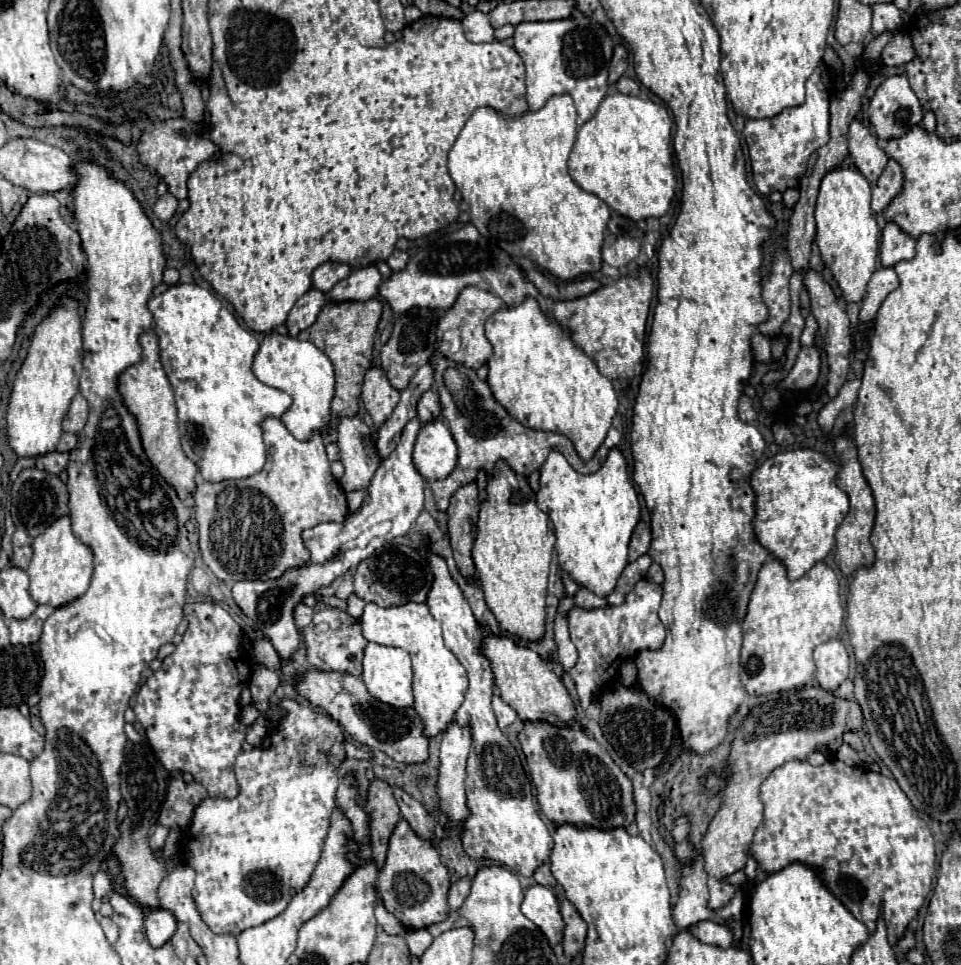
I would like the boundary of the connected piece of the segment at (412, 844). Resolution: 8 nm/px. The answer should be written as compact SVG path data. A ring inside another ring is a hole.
M401 821L389 841L387 861L379 871L377 891L383 899L385 909L395 915L407 931L427 929L433 923L441 923L447 919L447 891L449 891L449 873L447 867L439 859L439 851L429 843L421 841L407 821Z

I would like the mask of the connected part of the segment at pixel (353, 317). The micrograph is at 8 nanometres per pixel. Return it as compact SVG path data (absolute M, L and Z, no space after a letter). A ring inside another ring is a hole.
M377 299L325 303L321 313L317 315L317 321L309 329L299 333L301 341L309 341L317 349L321 349L335 367L337 387L331 403L331 411L335 417L351 417L351 415L357 415L359 411L361 383L373 359L373 337L375 337L379 317L381 317L381 303Z

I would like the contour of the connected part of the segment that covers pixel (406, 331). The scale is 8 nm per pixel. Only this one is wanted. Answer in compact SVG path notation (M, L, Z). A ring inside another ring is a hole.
M413 309L395 321L391 337L381 349L381 365L387 371L387 379L395 389L403 391L409 385L415 371L431 359L437 343L435 337L437 321L439 321L437 311L429 311L429 309Z

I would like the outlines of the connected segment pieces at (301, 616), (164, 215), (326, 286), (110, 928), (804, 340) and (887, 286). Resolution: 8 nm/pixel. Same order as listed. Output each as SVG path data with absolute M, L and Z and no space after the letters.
M297 605L295 607L295 611L293 611L293 617L295 617L295 625L299 627L299 629L303 629L303 627L307 627L309 623L311 623L311 619L313 619L313 609L311 607L307 607L307 605Z
M165 193L165 195L161 195L161 197L157 199L153 211L155 211L155 215L157 215L159 219L169 221L169 219L173 217L173 213L177 211L177 205L179 205L179 199L177 199L175 195L171 195L171 193Z
M333 261L323 263L311 275L313 287L319 289L319 291L323 291L323 293L327 293L327 291L331 291L331 287L335 283L339 283L341 279L345 279L349 275L349 271L351 271L349 265L343 265L343 263L333 263Z
M103 917L103 919L101 919L101 927L103 927L103 933L105 933L107 941L109 941L109 943L115 943L115 939L117 939L117 935L119 935L117 925L115 925L109 917Z
M809 315L809 317L805 319L805 329L803 329L803 335L801 335L801 345L803 345L803 347L811 347L811 345L813 345L815 331L817 331L817 321L815 321L813 315Z
M880 268L875 271L867 285L867 297L863 299L861 311L859 311L859 325L867 325L875 319L875 313L879 305L885 301L885 297L895 291L899 285L897 273L893 268Z

